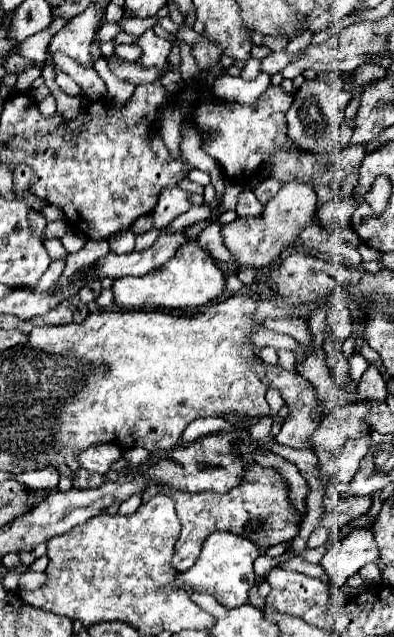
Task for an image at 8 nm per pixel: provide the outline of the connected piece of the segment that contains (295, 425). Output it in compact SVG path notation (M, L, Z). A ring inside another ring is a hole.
M262 361L254 363L254 369L258 371L258 375L262 375L264 383L268 387L274 387L274 389L280 389L282 393L282 399L286 401L286 405L290 409L287 418L280 429L280 433L274 437L276 443L282 443L282 445L290 445L294 449L306 449L308 447L308 439L312 437L314 429L318 427L318 423L312 419L312 409L316 405L316 389L304 379L300 377L298 373L290 373L290 371L284 371L282 367L266 367Z

